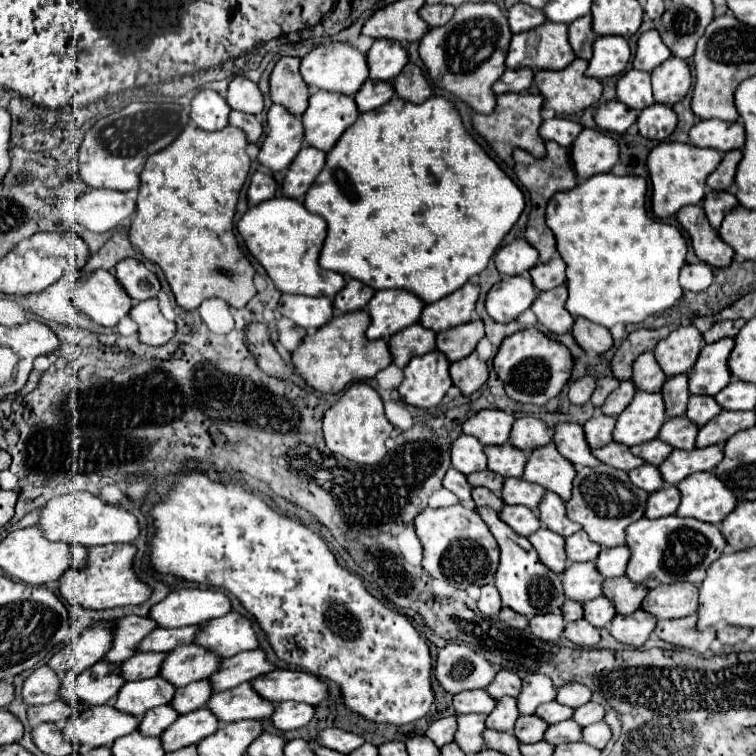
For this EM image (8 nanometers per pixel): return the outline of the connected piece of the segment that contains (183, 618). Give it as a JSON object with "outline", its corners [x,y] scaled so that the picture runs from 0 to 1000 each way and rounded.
{"outline":[[[239,779],[224,784],[213,798],[200,803],[197,816],[210,824],[210,829],[247,829],[261,824],[274,824],[276,819],[295,816],[306,808],[306,795],[292,782],[276,782],[276,779]]]}

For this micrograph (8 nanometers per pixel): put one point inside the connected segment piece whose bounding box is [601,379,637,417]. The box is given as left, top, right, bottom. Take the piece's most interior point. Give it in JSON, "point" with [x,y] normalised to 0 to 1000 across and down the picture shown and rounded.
{"point":[821,525]}

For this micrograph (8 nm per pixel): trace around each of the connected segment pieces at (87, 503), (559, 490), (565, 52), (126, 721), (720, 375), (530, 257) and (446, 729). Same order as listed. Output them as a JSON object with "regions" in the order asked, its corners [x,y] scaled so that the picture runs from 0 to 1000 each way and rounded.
{"regions":[[[[115,649],[110,652],[91,652],[67,660],[52,687],[52,697],[57,700],[65,716],[86,716],[102,724],[123,724],[123,721],[142,721],[142,718],[173,718],[184,710],[184,689],[181,684],[160,668],[144,668],[134,663],[128,655]]],[[[729,583],[721,591],[710,591],[700,602],[692,631],[726,649],[734,649],[745,663],[753,663],[761,626],[763,623],[758,612],[747,610],[747,604],[742,604],[734,586]]],[[[721,28],[718,33],[702,41],[679,46],[668,89],[671,91],[700,89],[705,94],[742,93],[758,78],[761,70],[750,57],[750,33]]],[[[139,930],[99,943],[89,954],[83,972],[102,985],[147,988],[157,975],[171,972],[181,962],[184,962],[184,951],[179,946],[160,943],[149,933]]],[[[959,446],[930,459],[922,480],[911,491],[911,517],[917,522],[948,522],[967,507],[964,470],[972,451]]],[[[681,316],[660,329],[655,351],[663,364],[689,364],[713,348],[713,335],[694,316]]],[[[589,948],[589,951],[581,951],[575,954],[567,964],[565,964],[565,975],[578,985],[578,988],[586,988],[591,983],[599,983],[602,978],[602,967],[604,967],[604,948]]]]}

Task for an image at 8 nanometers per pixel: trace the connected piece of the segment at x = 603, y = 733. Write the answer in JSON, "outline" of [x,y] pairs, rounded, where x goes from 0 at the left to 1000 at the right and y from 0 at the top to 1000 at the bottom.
{"outline":[[[787,956],[774,962],[774,983],[784,983],[784,988],[798,991],[808,980],[808,962],[803,956]]]}

